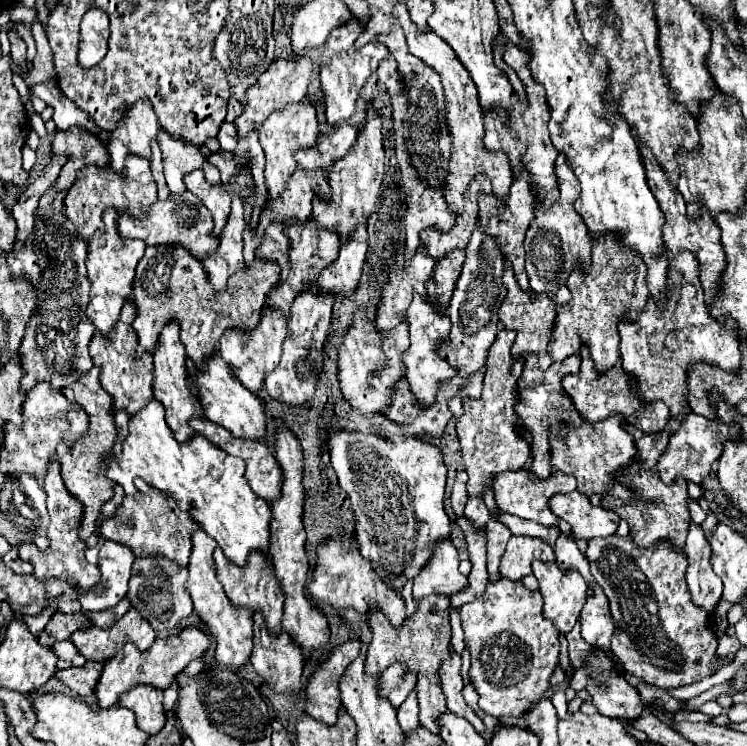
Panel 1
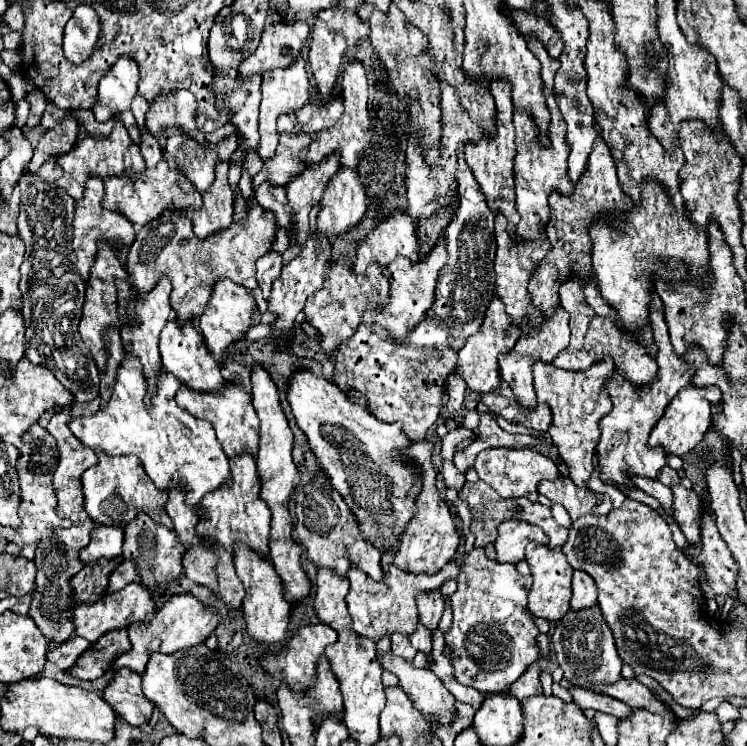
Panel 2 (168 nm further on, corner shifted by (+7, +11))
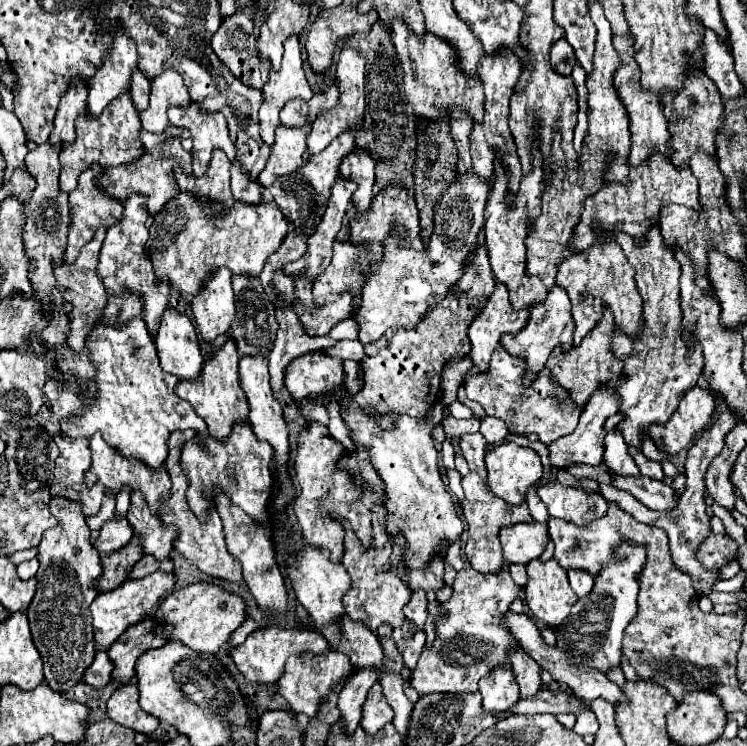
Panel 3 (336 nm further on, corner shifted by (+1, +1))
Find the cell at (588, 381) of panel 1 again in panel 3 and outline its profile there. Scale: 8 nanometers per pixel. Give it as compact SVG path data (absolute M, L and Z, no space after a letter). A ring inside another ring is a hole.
M597 242L591 246L591 250L583 250L579 254L573 254L565 258L557 270L555 284L561 286L573 304L573 318L577 324L573 344L579 346L579 342L593 330L593 326L599 322L603 314L603 304L607 304L613 310L615 324L621 326L627 334L637 336L643 330L643 300L635 286L635 270L627 262L621 246L617 242Z

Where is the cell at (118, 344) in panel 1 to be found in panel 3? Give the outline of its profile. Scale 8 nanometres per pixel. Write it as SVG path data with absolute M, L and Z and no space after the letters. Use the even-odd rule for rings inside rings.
M99 228L95 232L95 238L83 246L79 258L73 262L73 264L67 264L63 262L61 266L55 268L55 278L57 278L57 284L59 288L63 290L63 298L67 298L67 302L73 306L71 312L67 314L69 316L69 332L67 332L67 344L77 350L77 352L85 352L85 338L87 338L87 332L91 330L91 326L101 318L103 314L103 308L107 304L107 296L105 296L105 288L103 288L103 282L97 274L97 258L99 258L99 250L101 250L101 244L105 240L105 232L107 228Z

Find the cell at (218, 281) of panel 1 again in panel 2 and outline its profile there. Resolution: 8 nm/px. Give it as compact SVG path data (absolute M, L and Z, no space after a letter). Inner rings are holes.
M217 162L217 178L209 192L203 192L203 208L195 210L191 216L193 230L201 238L223 232L233 222L233 192L227 180L227 170L229 162Z

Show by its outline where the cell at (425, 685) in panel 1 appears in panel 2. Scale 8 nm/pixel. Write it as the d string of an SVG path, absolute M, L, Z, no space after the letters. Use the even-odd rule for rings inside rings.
M419 624L417 632L415 632L409 640L411 640L411 644L413 644L413 648L415 648L417 652L423 652L423 654L427 656L427 668L431 670L431 666L433 666L433 658L431 658L431 634L427 632L427 628L423 628L423 626Z

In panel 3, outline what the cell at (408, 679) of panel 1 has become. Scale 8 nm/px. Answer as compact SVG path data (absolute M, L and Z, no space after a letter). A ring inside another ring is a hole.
M407 620L403 626L399 628L393 628L393 636L391 636L395 642L397 642L397 648L399 648L399 654L403 656L403 662L405 666L411 670L417 666L417 658L419 658L419 652L423 648L423 642L425 642L425 632L419 630L417 626L411 626Z

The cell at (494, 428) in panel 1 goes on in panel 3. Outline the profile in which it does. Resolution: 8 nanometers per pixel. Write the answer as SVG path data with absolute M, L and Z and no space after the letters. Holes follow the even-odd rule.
M497 282L493 294L487 298L487 304L479 312L479 318L475 318L475 322L471 322L469 326L469 340L473 346L469 356L473 358L475 366L479 370L487 370L491 354L499 344L501 334L521 330L527 318L529 310L513 310L507 288Z

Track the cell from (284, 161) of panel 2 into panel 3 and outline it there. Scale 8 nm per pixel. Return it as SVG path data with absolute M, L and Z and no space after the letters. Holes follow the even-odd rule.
M279 126L275 130L275 142L271 146L271 154L267 158L267 164L263 172L259 174L261 186L271 186L279 176L299 170L309 154L307 154L307 134L311 126L299 126L299 128L287 128Z

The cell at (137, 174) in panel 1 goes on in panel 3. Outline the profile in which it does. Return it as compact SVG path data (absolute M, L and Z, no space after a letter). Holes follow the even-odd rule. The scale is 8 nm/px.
M121 94L121 98L115 98L107 110L99 118L91 118L89 114L81 114L75 122L77 138L73 144L65 144L59 152L59 164L61 164L61 176L59 176L59 186L63 192L71 192L77 188L77 178L79 174L93 166L119 166L123 162L133 162L143 154L143 144L141 144L141 122L139 122L139 112L131 100L131 94Z

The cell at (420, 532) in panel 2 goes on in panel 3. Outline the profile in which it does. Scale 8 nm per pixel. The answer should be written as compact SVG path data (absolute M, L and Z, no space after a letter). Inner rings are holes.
M353 396L341 408L343 422L347 424L353 442L367 448L369 462L381 478L385 490L387 530L389 534L401 532L407 540L405 550L401 546L393 546L393 558L401 560L409 568L425 568L431 556L439 554L441 538L451 544L463 532L463 522L459 518L455 500L447 492L437 470L437 450L431 438L431 430L433 426L441 424L443 412L445 404L435 402L427 422L415 422L415 418L407 418L407 414L391 414L387 406L375 406L375 412L367 414ZM383 416L389 416L393 424L389 430L381 428L379 424L379 418Z

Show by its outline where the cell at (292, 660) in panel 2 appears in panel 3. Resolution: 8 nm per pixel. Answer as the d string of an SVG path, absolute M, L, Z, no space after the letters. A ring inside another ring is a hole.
M267 626L267 628L259 628L255 632L251 632L247 636L247 640L235 648L229 650L231 660L235 662L237 670L251 682L261 682L261 684L275 684L281 674L283 674L283 666L285 660L293 654L305 654L305 652L313 652L313 654L321 654L325 652L327 640L325 636L321 636L321 632L313 632L313 630L295 630L295 628L279 628L279 626Z

